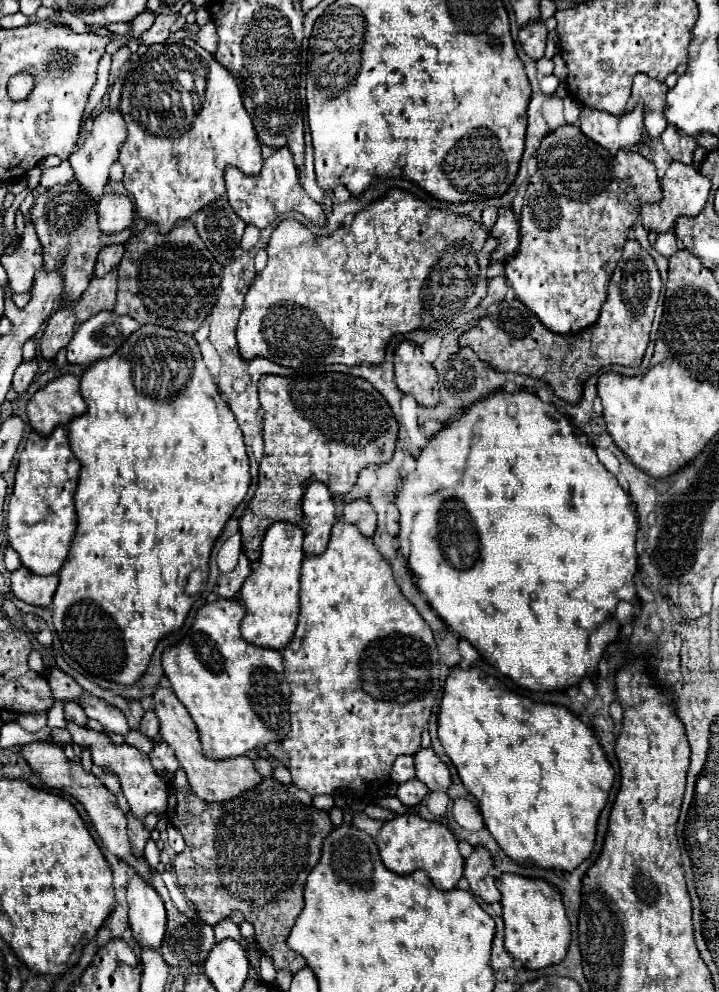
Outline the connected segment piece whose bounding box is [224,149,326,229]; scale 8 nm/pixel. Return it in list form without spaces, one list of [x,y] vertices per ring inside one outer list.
[[[288,149],[274,151],[264,161],[264,167],[262,167],[260,175],[244,175],[238,169],[228,167],[226,173],[224,173],[224,179],[226,179],[226,195],[228,195],[228,201],[230,201],[232,209],[248,225],[264,229],[278,215],[296,211],[296,213],[302,213],[306,219],[310,219],[314,225],[326,227],[326,215],[324,215],[322,207],[316,201],[312,201],[306,195],[306,191],[302,189],[300,179],[298,179],[298,169],[296,169],[296,165],[292,161],[292,153],[288,153]]]

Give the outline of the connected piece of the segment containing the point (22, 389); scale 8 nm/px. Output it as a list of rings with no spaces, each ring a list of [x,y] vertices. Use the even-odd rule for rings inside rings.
[[[24,361],[18,369],[16,369],[16,375],[14,375],[14,381],[12,381],[12,387],[14,391],[18,393],[18,397],[24,397],[26,391],[28,391],[28,385],[32,383],[34,375],[36,375],[36,369],[38,369],[38,363],[36,361]]]

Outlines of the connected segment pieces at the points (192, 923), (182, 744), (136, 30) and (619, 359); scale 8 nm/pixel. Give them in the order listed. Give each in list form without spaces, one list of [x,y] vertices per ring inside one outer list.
[[[152,873],[150,883],[152,883],[152,887],[158,891],[158,895],[162,897],[162,901],[164,901],[164,905],[166,905],[166,911],[168,911],[166,935],[164,935],[164,941],[162,941],[162,947],[160,947],[160,953],[162,953],[162,957],[164,957],[164,961],[166,961],[170,967],[186,967],[186,969],[202,965],[202,963],[206,961],[208,953],[212,951],[212,945],[216,945],[212,925],[206,925],[206,923],[200,921],[200,919],[190,919],[190,917],[186,917],[184,913],[180,913],[180,911],[174,907],[172,899],[170,899],[170,895],[168,895],[168,889],[166,889],[162,877],[160,877],[160,873]]]
[[[158,687],[154,693],[154,711],[160,719],[160,735],[162,739],[174,749],[182,769],[188,775],[188,783],[192,791],[206,803],[224,803],[240,797],[244,791],[254,789],[256,785],[262,783],[262,775],[254,769],[252,759],[248,757],[234,757],[234,761],[212,761],[204,757],[202,745],[200,745],[200,735],[198,729],[192,721],[192,717],[186,713],[186,707],[178,701],[172,689]]]
[[[144,11],[144,13],[140,13],[138,17],[134,17],[134,19],[130,21],[130,37],[132,37],[132,39],[138,39],[142,33],[146,33],[146,31],[152,27],[154,19],[156,19],[156,15],[154,15],[152,11]]]
[[[628,239],[622,259],[610,279],[608,299],[602,305],[600,319],[592,327],[576,335],[556,335],[548,331],[524,303],[514,299],[502,301],[498,307],[490,309],[486,317],[460,337],[460,347],[470,347],[480,361],[488,363],[494,371],[512,371],[540,379],[548,383],[560,399],[578,405],[584,383],[602,367],[640,367],[650,341],[650,327],[660,287],[660,273],[654,259],[638,245],[638,241]]]

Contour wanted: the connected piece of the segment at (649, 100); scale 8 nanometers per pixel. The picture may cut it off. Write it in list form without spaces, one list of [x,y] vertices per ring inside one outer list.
[[[636,75],[632,93],[640,97],[644,103],[644,129],[650,137],[658,139],[662,131],[666,129],[664,125],[664,97],[666,97],[668,87],[656,79],[650,79],[646,75]]]

